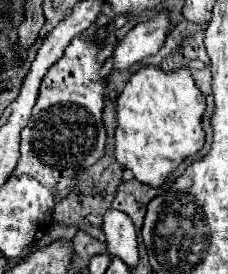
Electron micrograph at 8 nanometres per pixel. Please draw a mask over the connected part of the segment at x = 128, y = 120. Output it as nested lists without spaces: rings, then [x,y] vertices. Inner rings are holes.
[[[146,66],[138,72],[134,72],[124,86],[122,94],[118,96],[116,112],[116,160],[122,168],[132,170],[136,180],[150,184],[152,188],[162,188],[168,176],[186,160],[196,156],[204,148],[206,134],[202,130],[202,116],[206,108],[206,98],[198,90],[198,86],[192,80],[192,74],[188,68],[176,70],[176,72],[162,72],[158,68]]]

